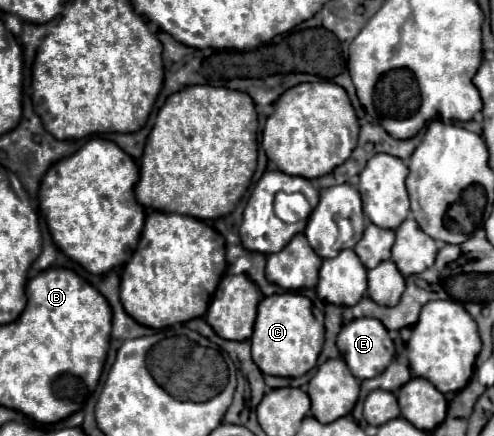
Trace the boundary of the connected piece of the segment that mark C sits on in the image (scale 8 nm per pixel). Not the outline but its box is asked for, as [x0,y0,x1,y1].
[251,293,324,377]

